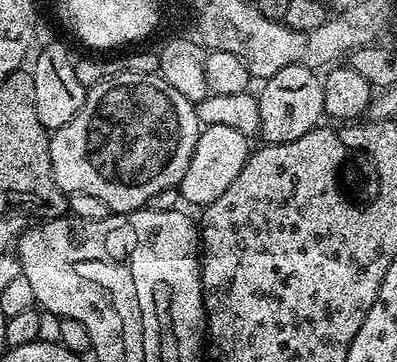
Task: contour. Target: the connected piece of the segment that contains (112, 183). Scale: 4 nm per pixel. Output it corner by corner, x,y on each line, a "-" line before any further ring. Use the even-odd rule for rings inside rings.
126,70
89,87
80,112
50,134
52,176
67,195
97,196
113,213
131,214
149,204
156,192
164,192
169,186
177,187
188,168
188,160
192,160
199,133
195,103
176,92
176,88
157,73
137,74

